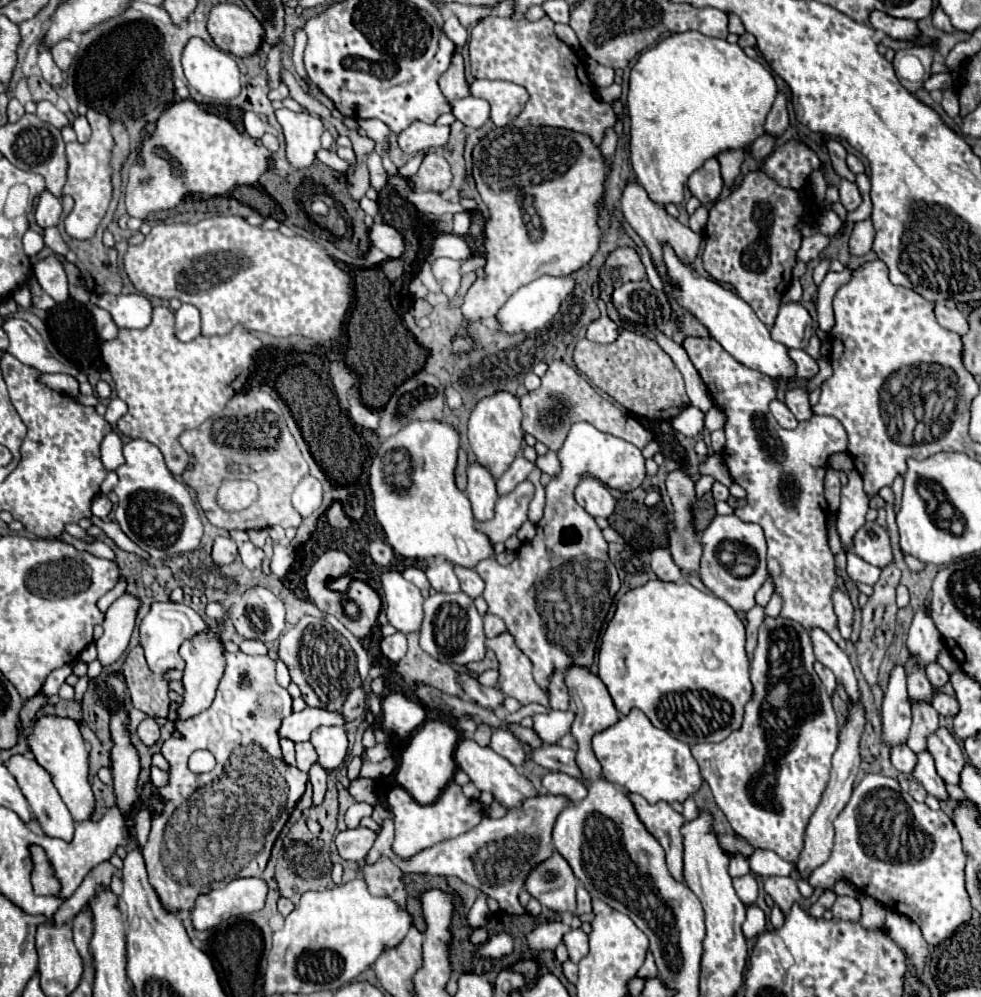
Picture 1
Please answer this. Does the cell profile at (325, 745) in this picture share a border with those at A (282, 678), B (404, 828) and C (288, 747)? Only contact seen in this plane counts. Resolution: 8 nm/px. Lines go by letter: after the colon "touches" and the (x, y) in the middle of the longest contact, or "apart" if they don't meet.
A: apart
B: apart
C: apart

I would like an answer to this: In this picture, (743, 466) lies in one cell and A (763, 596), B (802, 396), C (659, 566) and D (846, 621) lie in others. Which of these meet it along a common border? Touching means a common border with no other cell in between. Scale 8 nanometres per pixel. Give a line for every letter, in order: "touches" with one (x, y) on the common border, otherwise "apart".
A: touches (772, 583)
B: touches (806, 420)
C: apart
D: touches (836, 613)

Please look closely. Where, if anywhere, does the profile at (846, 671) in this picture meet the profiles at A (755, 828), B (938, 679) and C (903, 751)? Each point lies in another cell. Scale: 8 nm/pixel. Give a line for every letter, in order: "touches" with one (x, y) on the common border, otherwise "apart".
A: touches (812, 644)
B: apart
C: apart

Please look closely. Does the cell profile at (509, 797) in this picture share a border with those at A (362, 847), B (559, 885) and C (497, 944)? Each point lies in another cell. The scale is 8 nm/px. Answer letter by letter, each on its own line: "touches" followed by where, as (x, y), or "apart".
A: apart
B: apart
C: apart

